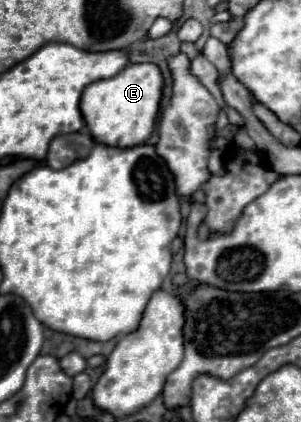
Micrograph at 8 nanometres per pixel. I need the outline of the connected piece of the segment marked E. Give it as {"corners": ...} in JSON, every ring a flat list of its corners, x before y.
{"corners":[[154,63,126,65,116,77,90,83,80,97,80,111,96,143,112,147,142,145,154,131,162,95,162,73]]}

